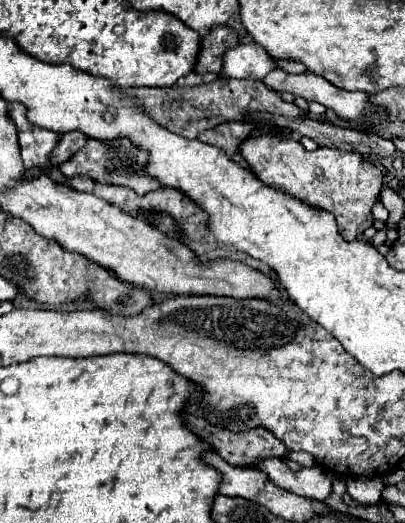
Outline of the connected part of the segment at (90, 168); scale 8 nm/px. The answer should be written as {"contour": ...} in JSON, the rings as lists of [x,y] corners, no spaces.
{"contour":[[[88,139],[80,153],[76,153],[72,159],[68,159],[68,163],[60,165],[60,171],[68,177],[84,175],[98,183],[124,185],[124,187],[134,189],[138,195],[146,195],[148,191],[160,189],[160,183],[156,183],[154,179],[146,179],[144,159],[148,159],[148,155],[144,155],[144,151],[136,151],[132,147],[132,143],[128,143],[128,139],[118,139],[116,143],[96,143],[96,139]]]}

